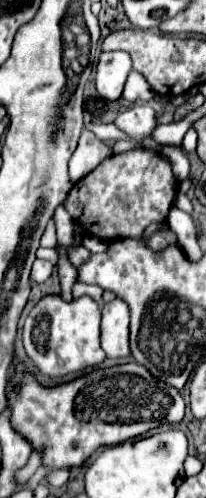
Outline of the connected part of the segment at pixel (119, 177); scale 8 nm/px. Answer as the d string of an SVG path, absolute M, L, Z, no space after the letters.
M136 148L126 154L110 156L88 176L78 180L64 200L72 220L80 222L90 236L110 238L140 238L152 222L166 222L168 210L174 204L176 190L170 164L156 150Z

